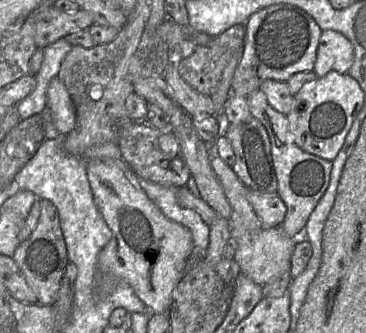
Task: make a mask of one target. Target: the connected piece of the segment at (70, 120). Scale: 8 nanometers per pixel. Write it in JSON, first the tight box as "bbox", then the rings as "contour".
{"bbox":[47,76,76,135],"contour":[[[58,76],[51,80],[47,88],[47,106],[60,135],[69,134],[76,124],[76,109],[66,86]]]}

